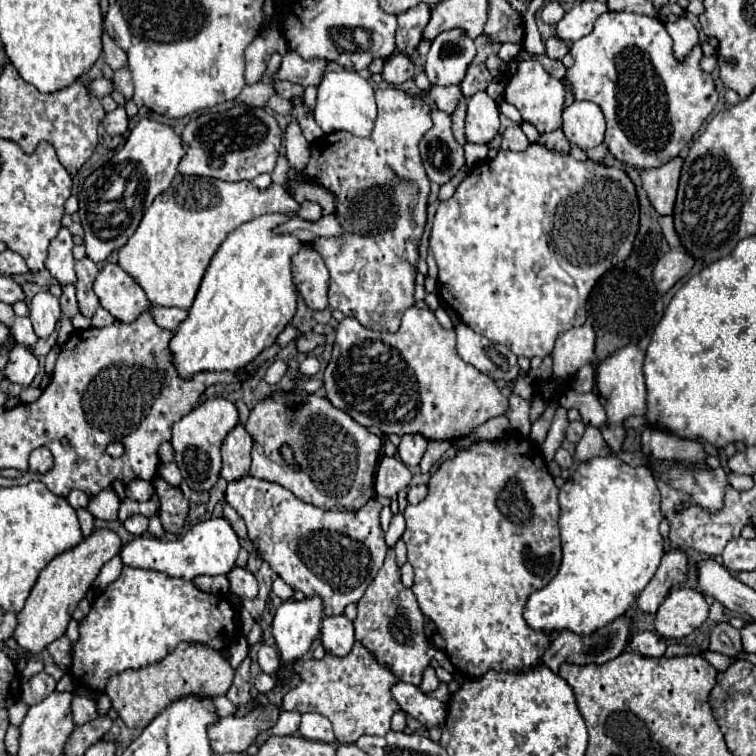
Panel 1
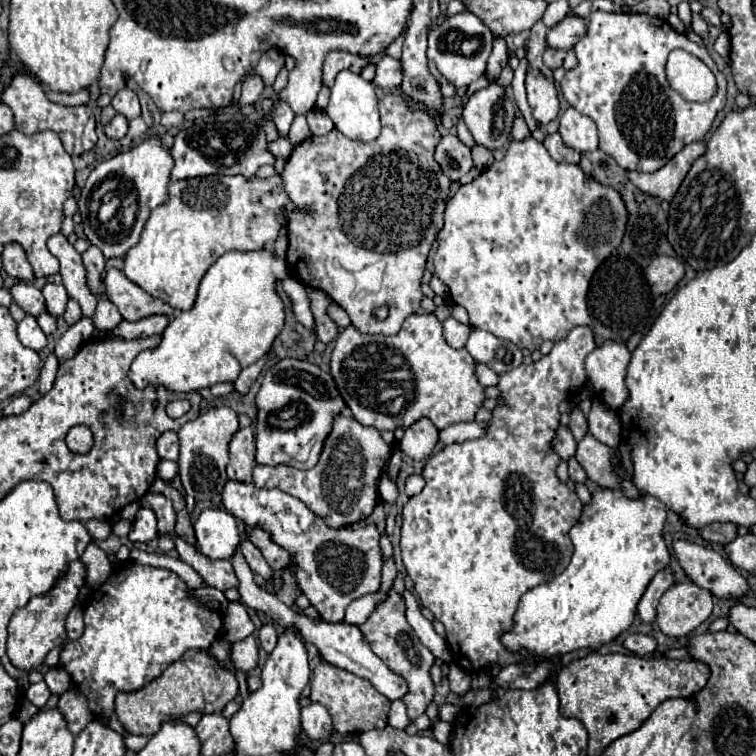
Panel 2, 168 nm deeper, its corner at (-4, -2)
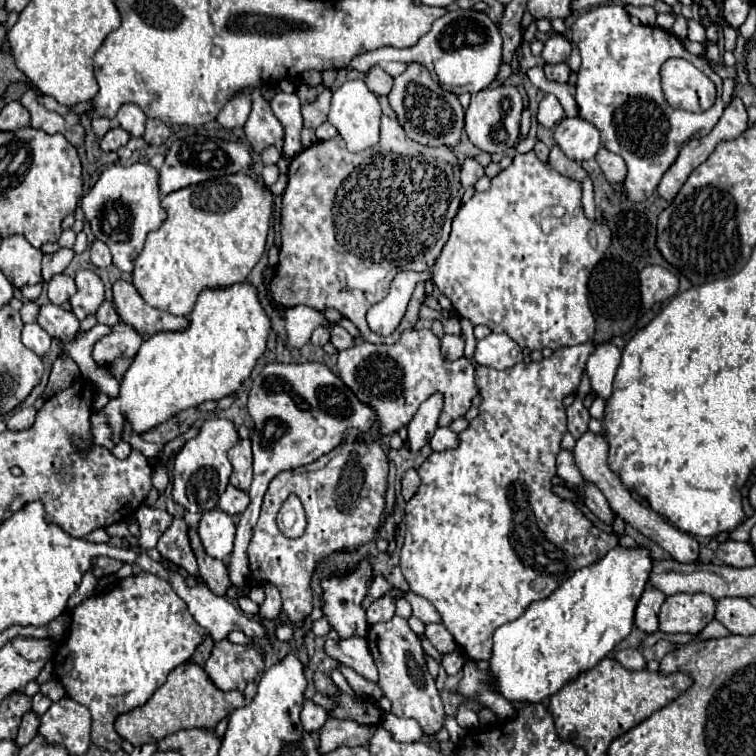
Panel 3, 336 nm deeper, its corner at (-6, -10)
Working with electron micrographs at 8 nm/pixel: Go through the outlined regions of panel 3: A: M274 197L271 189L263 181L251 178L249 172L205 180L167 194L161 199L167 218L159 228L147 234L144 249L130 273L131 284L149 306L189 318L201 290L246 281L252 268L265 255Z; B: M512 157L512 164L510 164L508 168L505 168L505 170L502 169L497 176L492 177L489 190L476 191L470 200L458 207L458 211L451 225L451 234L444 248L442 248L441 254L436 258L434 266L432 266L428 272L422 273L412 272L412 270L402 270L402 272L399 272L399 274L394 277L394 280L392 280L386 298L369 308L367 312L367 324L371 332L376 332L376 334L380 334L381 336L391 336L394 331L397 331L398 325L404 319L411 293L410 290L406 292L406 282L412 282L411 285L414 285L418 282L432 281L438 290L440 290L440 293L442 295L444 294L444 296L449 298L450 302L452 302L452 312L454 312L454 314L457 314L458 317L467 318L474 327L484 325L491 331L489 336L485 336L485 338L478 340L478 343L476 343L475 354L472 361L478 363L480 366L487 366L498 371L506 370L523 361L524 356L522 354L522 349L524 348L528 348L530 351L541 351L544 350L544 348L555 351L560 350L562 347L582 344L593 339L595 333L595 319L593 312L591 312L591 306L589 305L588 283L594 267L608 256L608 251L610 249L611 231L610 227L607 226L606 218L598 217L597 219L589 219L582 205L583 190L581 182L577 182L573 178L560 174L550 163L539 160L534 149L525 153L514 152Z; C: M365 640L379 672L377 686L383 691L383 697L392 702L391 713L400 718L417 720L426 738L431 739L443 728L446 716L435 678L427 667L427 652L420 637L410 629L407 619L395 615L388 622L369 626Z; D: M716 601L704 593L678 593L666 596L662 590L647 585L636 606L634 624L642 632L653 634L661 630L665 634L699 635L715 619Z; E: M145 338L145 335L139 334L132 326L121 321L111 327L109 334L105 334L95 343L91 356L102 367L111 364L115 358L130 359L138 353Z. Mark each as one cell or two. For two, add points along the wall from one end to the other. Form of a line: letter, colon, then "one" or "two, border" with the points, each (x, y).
A: one
B: two, border (491, 333), (505, 333), (521, 349)
C: one
D: two, border (667, 596), (663, 600), (658, 613), (659, 629)
E: one

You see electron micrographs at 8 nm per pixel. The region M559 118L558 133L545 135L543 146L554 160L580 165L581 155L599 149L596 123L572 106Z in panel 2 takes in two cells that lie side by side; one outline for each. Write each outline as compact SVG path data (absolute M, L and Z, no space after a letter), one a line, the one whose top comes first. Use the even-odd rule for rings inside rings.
M572 106L565 110L559 118L558 133L565 146L573 148L581 155L599 149L599 132L592 118L580 114Z
M560 133L545 135L543 146L546 147L546 150L554 160L580 165L581 153L565 146Z

